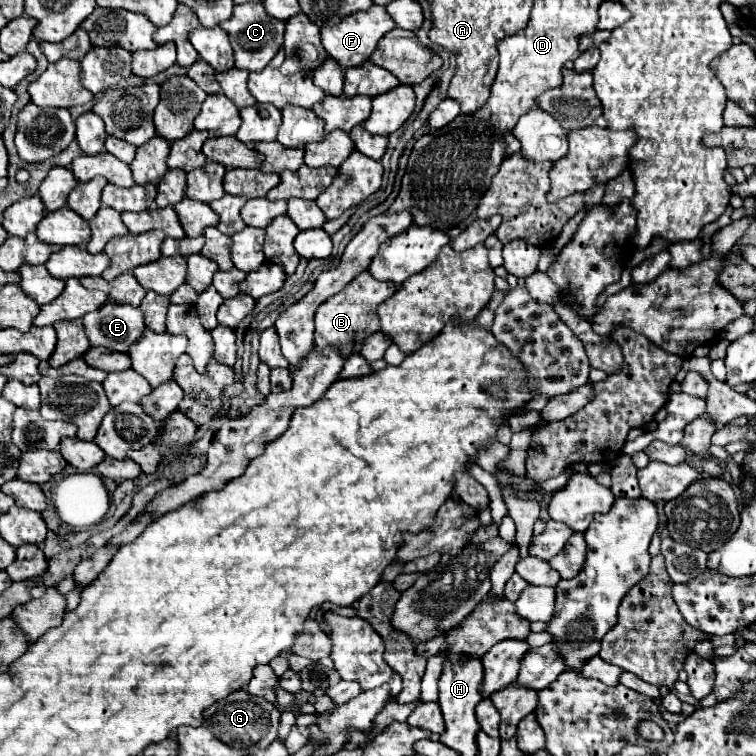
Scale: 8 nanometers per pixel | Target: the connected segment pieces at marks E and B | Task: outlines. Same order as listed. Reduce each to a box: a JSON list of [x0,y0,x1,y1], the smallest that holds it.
[[84,301,146,353],[314,271,396,357]]

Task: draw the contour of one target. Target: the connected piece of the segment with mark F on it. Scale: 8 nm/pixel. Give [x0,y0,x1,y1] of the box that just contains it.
[320,5,396,69]

